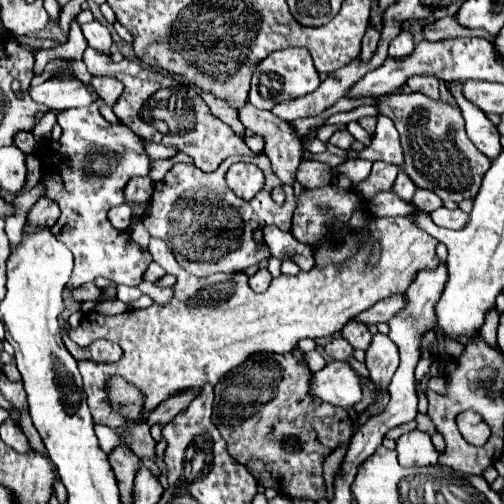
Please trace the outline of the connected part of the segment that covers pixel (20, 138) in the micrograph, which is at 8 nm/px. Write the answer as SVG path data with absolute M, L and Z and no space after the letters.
M19 132L14 136L14 144L25 154L33 152L36 141L31 132Z

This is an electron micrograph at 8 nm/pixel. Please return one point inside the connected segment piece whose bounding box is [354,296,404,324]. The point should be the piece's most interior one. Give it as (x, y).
(382, 312)

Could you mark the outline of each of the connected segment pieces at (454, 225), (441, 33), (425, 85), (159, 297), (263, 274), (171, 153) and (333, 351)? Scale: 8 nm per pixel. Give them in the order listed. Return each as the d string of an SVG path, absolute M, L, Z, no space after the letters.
M442 206L442 208L434 210L430 214L430 218L432 218L432 222L436 226L450 228L450 230L460 230L464 226L464 220L468 220L468 214L462 212L462 210L458 210L458 208L456 210L444 210L444 206Z
M444 18L444 20L432 22L430 26L424 28L424 34L426 34L426 40L450 40L450 38L462 38L462 36L484 36L484 38L488 38L488 40L494 42L494 38L496 38L496 36L492 36L488 32L484 34L482 30L464 28L454 18Z
M416 74L416 76L410 76L406 80L406 84L410 86L412 92L424 92L426 96L438 96L438 80L434 76L428 76L428 74Z
M144 282L144 284L140 284L138 288L140 288L144 294L148 294L154 304L166 304L166 302L170 302L170 298L174 296L174 288L160 288L160 286L152 284L152 282Z
M260 268L254 276L250 276L250 288L252 288L254 292L264 292L264 290L268 290L270 282L272 282L272 276L270 276L270 272L268 272L266 268Z
M148 142L148 152L152 152L154 160L158 160L158 158L174 158L180 150L176 146L162 146L162 144Z
M336 338L336 340L332 340L330 344L326 344L326 354L330 356L330 358L336 358L336 360L344 360L346 362L346 358L350 358L352 356L352 346L348 344L348 340L344 340L344 338Z

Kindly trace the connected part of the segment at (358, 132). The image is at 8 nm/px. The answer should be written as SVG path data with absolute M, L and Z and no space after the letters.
M350 122L346 128L348 128L348 132L350 132L350 134L352 134L352 136L354 136L358 142L362 142L366 148L370 146L372 136L370 136L370 134L368 134L368 132L366 132L366 130L364 130L364 128L358 124L358 122Z

